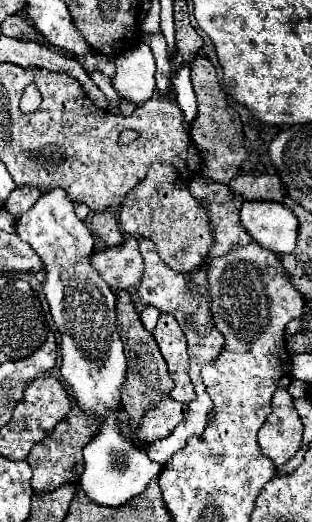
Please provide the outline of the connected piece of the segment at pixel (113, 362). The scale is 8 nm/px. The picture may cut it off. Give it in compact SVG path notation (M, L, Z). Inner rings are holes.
M62 188L44 192L38 202L16 220L16 232L46 266L43 293L62 338L60 376L72 392L76 406L92 420L100 420L96 436L82 448L84 472L80 488L86 498L98 506L122 506L142 494L162 466L152 462L146 452L138 450L124 436L124 426L118 418L122 412L120 394L126 382L126 356L116 332L116 296L98 272L88 266L88 256L96 240L88 226L76 218L74 202L70 202Z

